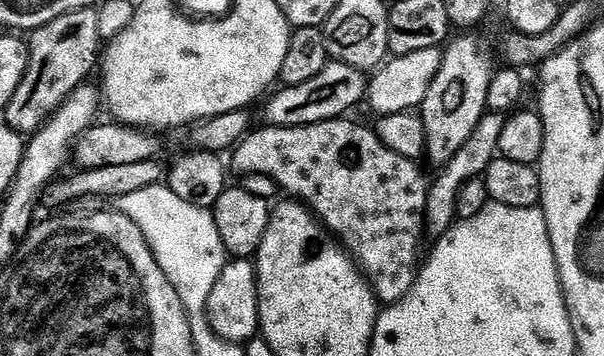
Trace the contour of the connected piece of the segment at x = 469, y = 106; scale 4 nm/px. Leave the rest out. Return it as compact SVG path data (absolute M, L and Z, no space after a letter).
M459 35L455 42L452 40L442 50L440 70L423 99L421 116L425 157L435 167L441 167L446 161L453 159L457 151L461 151L465 139L473 135L473 127L477 127L484 113L488 112L489 79L493 79L497 62L487 54L486 43L473 36L477 35Z

